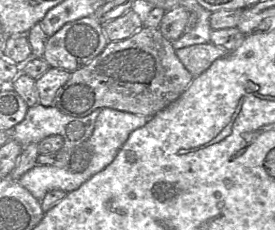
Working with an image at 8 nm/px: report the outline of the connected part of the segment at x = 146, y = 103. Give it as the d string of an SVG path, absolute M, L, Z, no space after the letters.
M142 26L124 40L108 42L98 56L83 67L71 72L70 78L57 91L53 106L60 112L73 117L84 117L96 109L103 108L153 117L176 101L194 78L179 60L175 51L172 42L162 35L158 27Z

